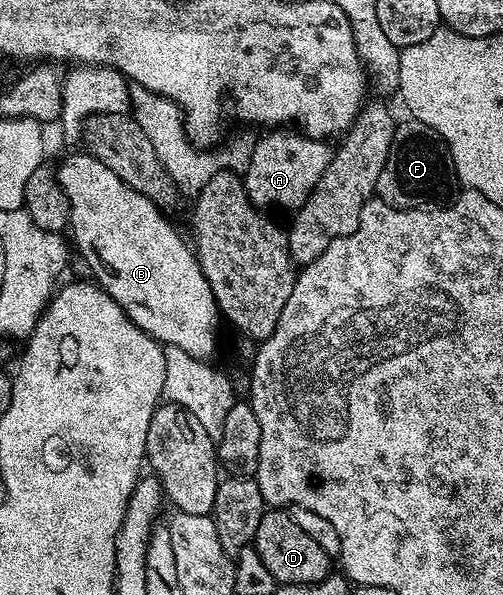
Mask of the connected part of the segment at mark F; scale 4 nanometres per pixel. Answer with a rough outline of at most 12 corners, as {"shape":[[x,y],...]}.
{"shape":[[394,130],[377,196],[397,209],[449,198],[454,165],[441,135]]}

